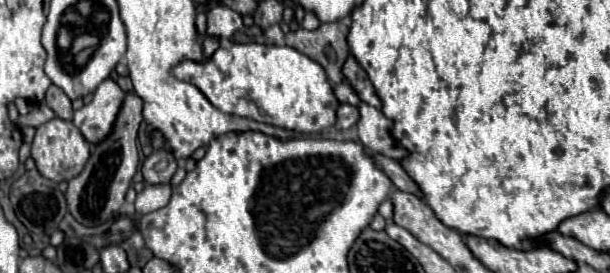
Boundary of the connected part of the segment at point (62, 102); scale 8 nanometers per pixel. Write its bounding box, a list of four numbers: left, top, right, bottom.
[47,85,73,121]

